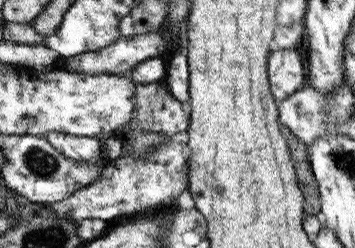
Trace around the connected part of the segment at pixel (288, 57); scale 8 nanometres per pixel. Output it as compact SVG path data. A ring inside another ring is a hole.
M296 49L279 50L271 54L268 60L268 74L278 102L297 94L298 89L305 89L306 73Z

